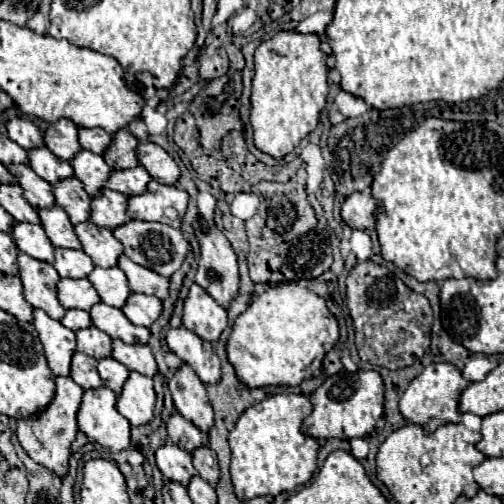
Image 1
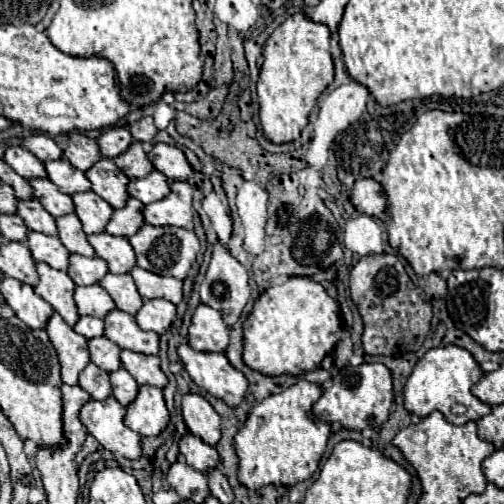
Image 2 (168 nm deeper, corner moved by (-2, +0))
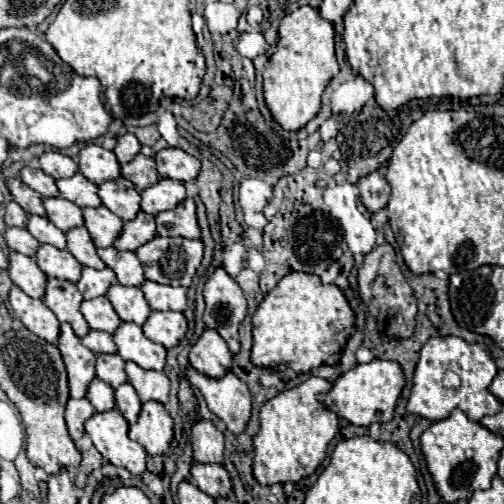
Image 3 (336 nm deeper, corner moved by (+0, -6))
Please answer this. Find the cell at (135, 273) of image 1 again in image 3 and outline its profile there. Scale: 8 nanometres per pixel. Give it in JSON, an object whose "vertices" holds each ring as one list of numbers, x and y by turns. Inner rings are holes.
{"vertices":[[144,281,142,287,148,305,154,311,184,311,186,309,186,287,172,287,160,285,152,281]]}

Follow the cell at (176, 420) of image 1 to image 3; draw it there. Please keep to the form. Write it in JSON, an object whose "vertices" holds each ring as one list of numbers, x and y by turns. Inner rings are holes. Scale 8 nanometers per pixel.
{"vertices":[[192,465,192,481,212,499,232,497,232,481,228,471,222,465]]}

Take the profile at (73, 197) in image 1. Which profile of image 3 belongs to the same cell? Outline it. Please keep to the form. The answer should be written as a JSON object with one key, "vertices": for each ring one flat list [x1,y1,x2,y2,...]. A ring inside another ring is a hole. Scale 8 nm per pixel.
{"vertices":[[84,207,82,211,86,229,92,235,96,247,112,247,124,227,124,221,106,207,96,207,96,209]]}

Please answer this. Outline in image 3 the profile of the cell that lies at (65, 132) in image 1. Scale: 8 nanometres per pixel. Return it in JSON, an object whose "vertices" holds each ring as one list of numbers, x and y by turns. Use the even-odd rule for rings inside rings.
{"vertices":[[88,143,80,151,78,165,80,165,80,173,96,185,120,177,120,163,114,151,106,151,94,143]]}

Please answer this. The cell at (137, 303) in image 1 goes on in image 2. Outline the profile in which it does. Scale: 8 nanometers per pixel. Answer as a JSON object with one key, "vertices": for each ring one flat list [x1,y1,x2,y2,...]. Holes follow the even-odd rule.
{"vertices":[[166,299,144,301,144,305,136,313,136,323,144,331,154,331,154,333,164,333,174,319,176,319,176,305]]}

